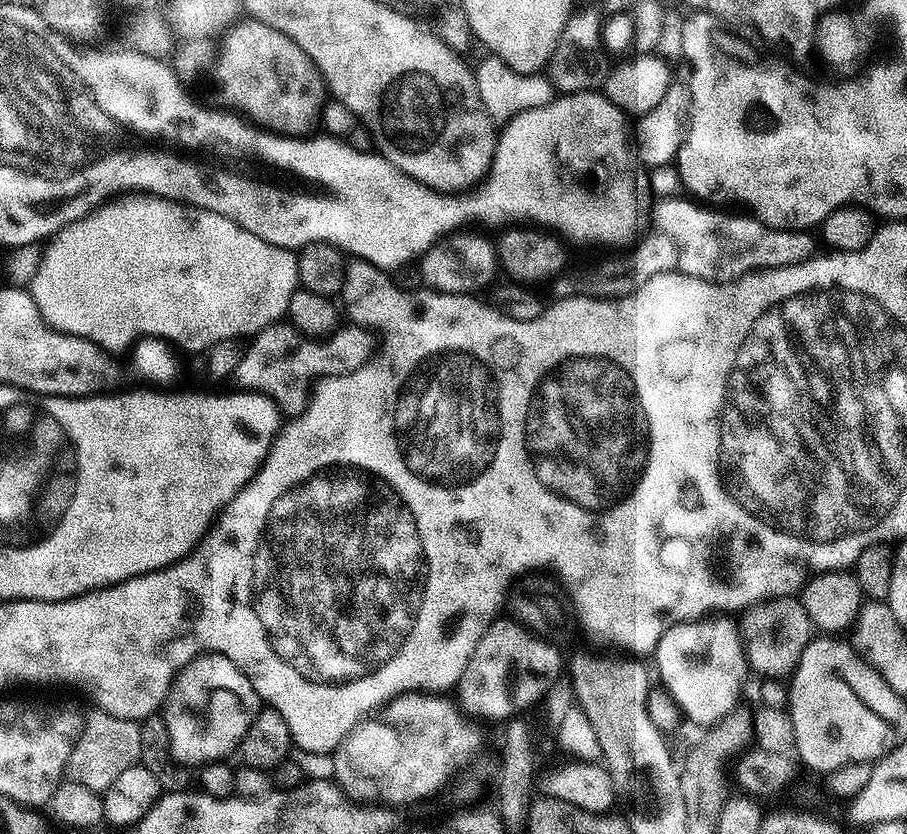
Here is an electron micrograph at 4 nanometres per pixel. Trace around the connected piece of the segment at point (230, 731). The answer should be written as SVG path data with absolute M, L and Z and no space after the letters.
M221 652L194 657L173 676L172 684L168 687L168 696L162 705L173 760L185 766L203 766L212 763L213 760L224 760L231 752L233 755L246 730L250 730L250 722L254 722L261 707L261 698L254 690L250 678L246 678L246 674L242 674L242 670L238 670L238 666L230 662L230 658L226 658Z

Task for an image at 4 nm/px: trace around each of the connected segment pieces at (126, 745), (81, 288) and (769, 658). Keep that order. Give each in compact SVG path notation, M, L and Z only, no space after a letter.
M92 710L84 716L84 728L80 732L74 750L70 750L67 779L82 783L90 790L102 794L122 774L122 770L130 770L140 764L140 746L142 738L137 721L126 718L114 718L99 710Z
M120 194L101 204L99 208L92 209L81 220L75 220L73 224L64 224L56 235L43 245L30 283L30 291L40 311L40 317L49 328L58 330L66 336L86 338L109 354L117 354L116 352L122 351L123 348L124 351L131 349L137 340L146 336L159 336L161 340L167 340L177 349L185 348L188 352L203 354L223 340L236 340L241 338L240 336L251 338L257 332L277 323L287 313L290 298L298 291L296 257L297 253L292 250L282 250L278 246L267 248L262 238L250 234L250 230L242 230L242 226L238 226L222 214L193 208L192 205L182 204L179 200L167 200L151 194Z
M796 598L761 600L743 609L738 620L740 638L748 658L748 667L760 678L788 678L802 658L802 650L814 639L814 629L806 610Z

